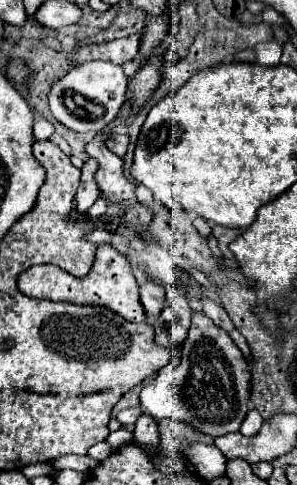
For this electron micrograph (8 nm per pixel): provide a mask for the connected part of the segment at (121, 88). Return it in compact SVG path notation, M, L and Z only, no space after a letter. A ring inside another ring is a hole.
M85 62L85 64L77 66L77 68L73 68L71 72L67 72L67 74L51 88L51 92L49 92L49 108L51 108L51 114L53 114L53 118L55 118L57 122L61 122L65 128L69 128L69 130L73 130L73 132L87 134L87 136L97 134L99 130L103 130L103 128L111 122L111 118L115 118L115 116L119 114L119 110L121 110L121 106L123 106L123 102L125 102L125 98L127 98L127 84L129 84L129 80L125 78L121 66L117 66L117 64L113 64L113 62ZM67 92L81 94L85 100L91 100L91 102L95 102L95 104L101 104L101 106L105 108L105 114L103 114L101 118L95 118L95 120L81 120L81 118L77 118L77 116L73 116L73 114L67 110L65 102L63 102Z

